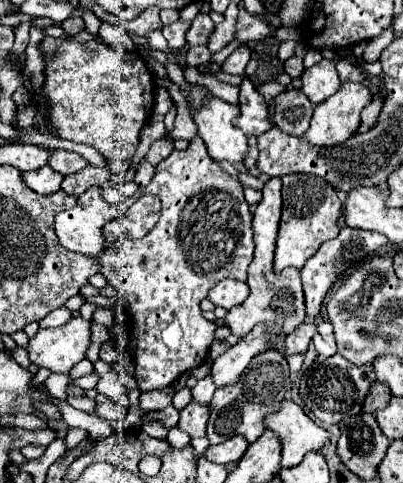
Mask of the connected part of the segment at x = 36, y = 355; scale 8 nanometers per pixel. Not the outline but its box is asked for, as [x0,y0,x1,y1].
[27,317,91,373]

